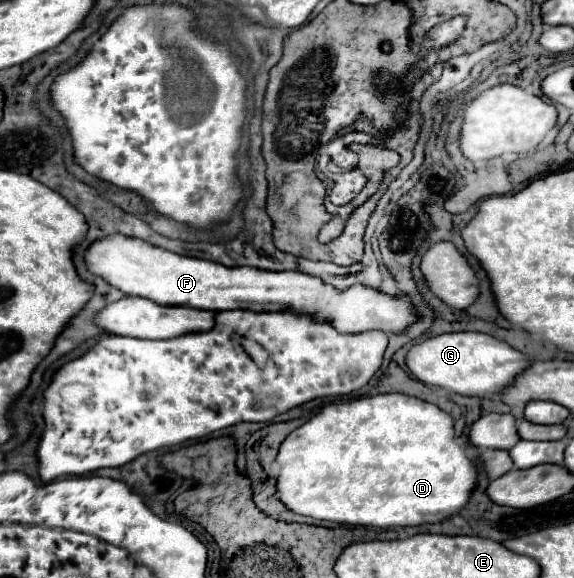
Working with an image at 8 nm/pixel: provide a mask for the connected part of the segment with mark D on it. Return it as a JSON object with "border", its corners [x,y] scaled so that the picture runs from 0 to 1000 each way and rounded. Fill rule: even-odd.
{"border":[[[671,680],[671,683],[629,687],[629,690],[615,690],[615,694],[570,701],[556,718],[549,718],[542,728],[535,728],[521,742],[514,742],[493,763],[493,773],[486,777],[486,787],[483,787],[483,808],[486,808],[486,863],[493,863],[493,870],[500,870],[500,881],[507,881],[521,891],[538,891],[556,901],[584,901],[584,905],[639,908],[639,912],[723,912],[723,908],[737,908],[737,905],[765,905],[772,898],[782,898],[817,870],[817,863],[831,843],[831,822],[834,822],[828,804],[814,794],[807,773],[793,766],[789,721],[782,715],[768,711],[754,697],[744,697],[744,694],[733,694],[726,687],[713,687],[702,680]]]}

